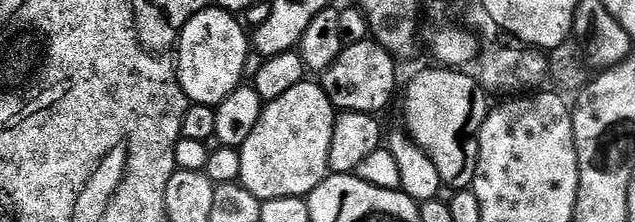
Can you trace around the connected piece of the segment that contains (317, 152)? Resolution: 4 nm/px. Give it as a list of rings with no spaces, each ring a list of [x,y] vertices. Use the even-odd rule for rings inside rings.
[[[312,80],[295,84],[295,88],[283,92],[283,96],[268,99],[255,128],[239,147],[241,185],[261,203],[280,198],[305,198],[331,173],[331,132],[335,132],[337,115],[325,89]]]

